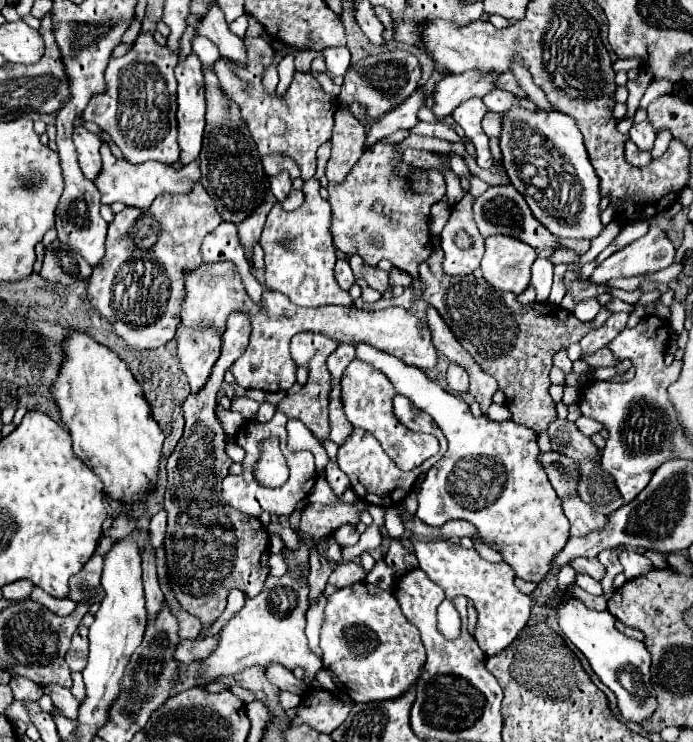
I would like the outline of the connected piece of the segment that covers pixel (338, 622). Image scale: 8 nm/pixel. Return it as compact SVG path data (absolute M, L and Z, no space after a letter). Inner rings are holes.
M368 582L340 588L328 598L320 634L324 670L354 702L398 698L418 678L426 652L418 628L402 614L392 592Z

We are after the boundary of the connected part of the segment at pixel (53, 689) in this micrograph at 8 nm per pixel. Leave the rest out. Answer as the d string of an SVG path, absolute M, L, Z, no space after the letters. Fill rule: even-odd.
M46 686L44 694L48 694L60 714L64 714L70 720L78 718L78 708L80 702L74 698L74 694L68 688L58 688L58 686Z

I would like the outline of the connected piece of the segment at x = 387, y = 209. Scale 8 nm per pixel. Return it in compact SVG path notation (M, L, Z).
M378 142L364 152L346 182L328 184L328 202L332 206L330 232L336 248L346 256L358 254L368 266L376 266L386 258L402 272L416 278L418 264L432 252L428 230L430 206L444 198L446 184L440 172L426 170L430 176L430 188L424 194L414 194L410 184L396 176L394 158L394 146Z

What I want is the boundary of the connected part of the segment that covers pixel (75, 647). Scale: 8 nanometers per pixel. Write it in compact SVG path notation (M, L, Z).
M86 626L76 628L76 632L72 636L70 650L66 652L66 662L72 672L84 670L84 666L88 662L88 628Z

